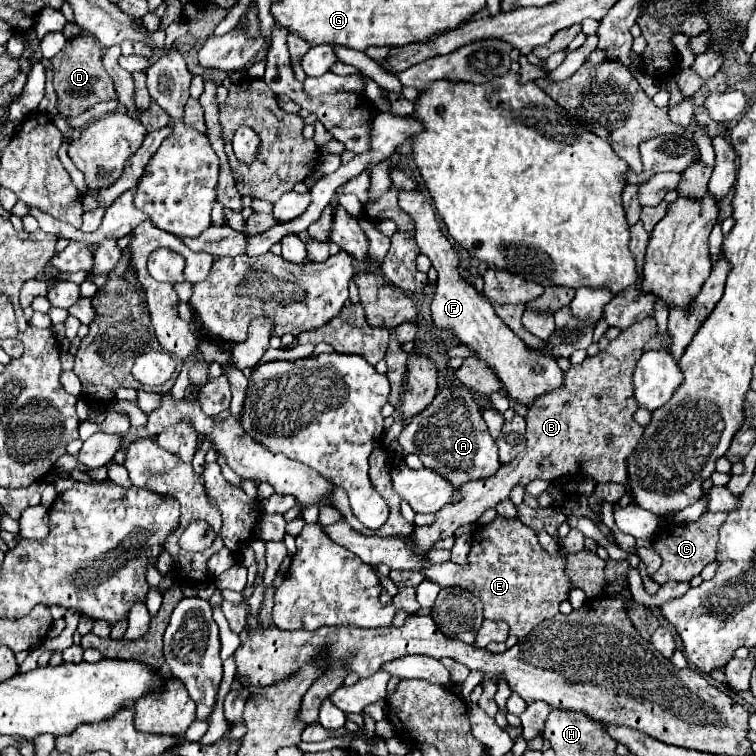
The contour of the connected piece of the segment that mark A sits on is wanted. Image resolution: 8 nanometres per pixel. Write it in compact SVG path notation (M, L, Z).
M445 380L445 384L441 384L429 408L425 408L403 428L399 444L405 454L427 448L425 454L417 454L421 456L423 464L435 468L435 472L447 476L447 480L451 480L451 484L457 486L471 480L493 476L501 466L497 458L497 444L489 436L487 424L481 416L481 406L473 390L469 390L463 384L455 384L451 380Z

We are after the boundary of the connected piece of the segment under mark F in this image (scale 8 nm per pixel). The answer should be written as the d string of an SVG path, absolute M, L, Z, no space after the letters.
M403 192L403 196L399 196L399 206L415 222L415 240L421 252L429 256L433 268L439 274L437 292L431 304L431 318L435 328L453 330L453 334L459 338L461 344L473 348L477 352L477 358L485 360L491 366L491 370L495 370L495 374L503 380L507 394L513 396L515 402L531 404L533 398L537 398L539 394L557 390L563 384L563 372L557 366L557 362L535 350L529 350L527 344L515 332L511 332L509 326L495 314L487 298L479 294L473 286L469 286L467 280L461 278L459 256L453 250L447 236L441 232L435 210L427 202L427 198L421 192Z

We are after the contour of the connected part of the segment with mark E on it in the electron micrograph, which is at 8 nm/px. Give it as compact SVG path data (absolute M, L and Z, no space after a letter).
M497 514L493 522L473 530L467 572L455 568L451 562L443 562L425 568L425 574L427 580L437 582L441 588L457 586L469 590L483 602L483 616L487 620L503 620L509 624L513 636L523 638L533 626L553 618L559 612L559 604L569 598L573 582L565 574L565 568L567 560L563 556L547 554L539 544L535 530L519 520L507 520Z

